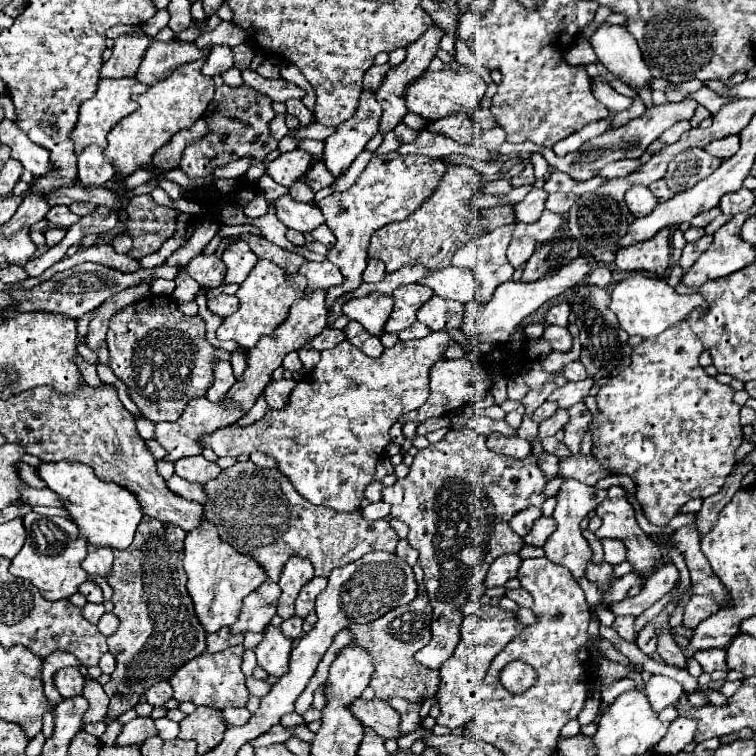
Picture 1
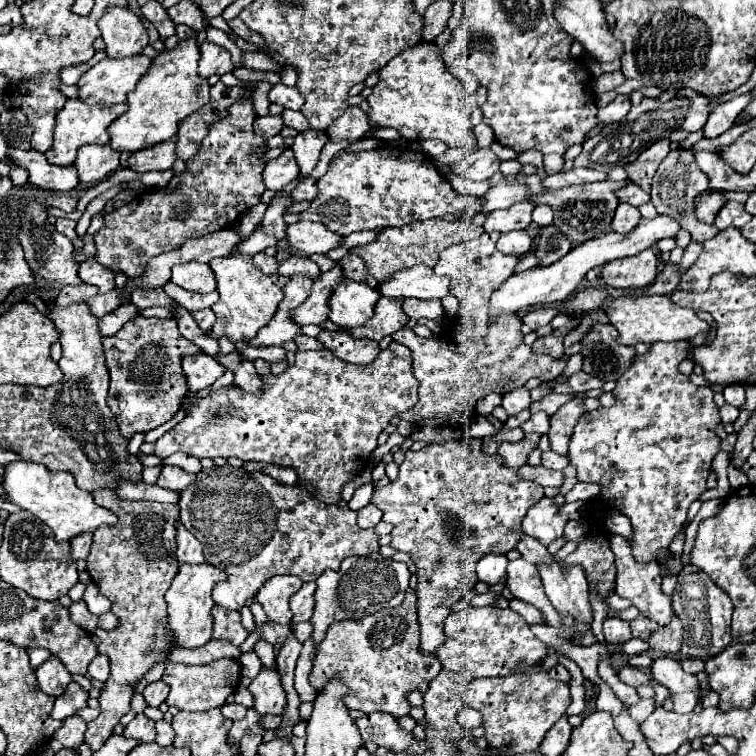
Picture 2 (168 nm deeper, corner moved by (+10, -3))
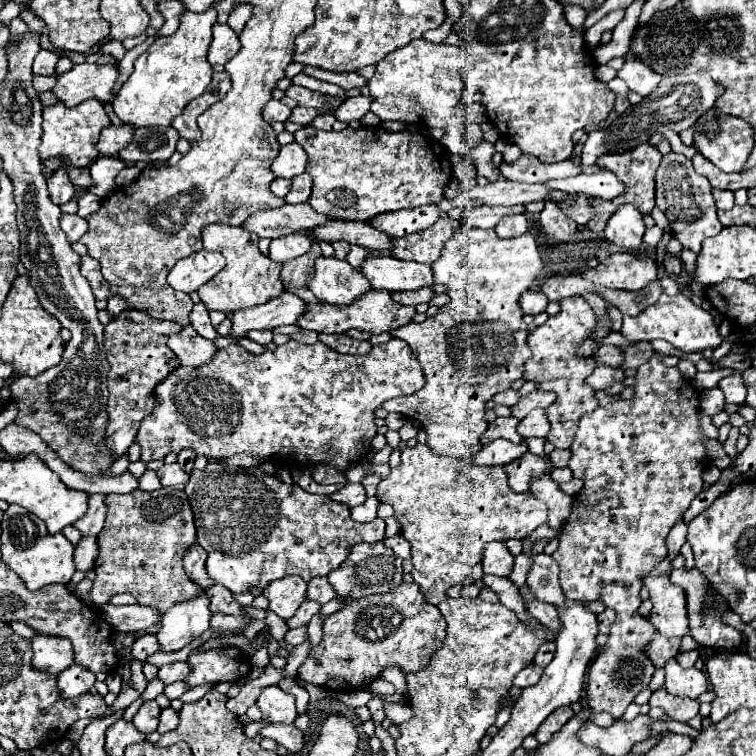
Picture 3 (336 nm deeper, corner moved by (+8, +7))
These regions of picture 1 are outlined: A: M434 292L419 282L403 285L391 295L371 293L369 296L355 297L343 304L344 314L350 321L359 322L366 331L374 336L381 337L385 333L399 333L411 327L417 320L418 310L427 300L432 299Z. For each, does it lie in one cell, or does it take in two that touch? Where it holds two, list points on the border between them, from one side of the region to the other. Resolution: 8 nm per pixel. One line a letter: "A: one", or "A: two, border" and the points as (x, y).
A: two, border (391, 295), (393, 307), (383, 327), (385, 332)

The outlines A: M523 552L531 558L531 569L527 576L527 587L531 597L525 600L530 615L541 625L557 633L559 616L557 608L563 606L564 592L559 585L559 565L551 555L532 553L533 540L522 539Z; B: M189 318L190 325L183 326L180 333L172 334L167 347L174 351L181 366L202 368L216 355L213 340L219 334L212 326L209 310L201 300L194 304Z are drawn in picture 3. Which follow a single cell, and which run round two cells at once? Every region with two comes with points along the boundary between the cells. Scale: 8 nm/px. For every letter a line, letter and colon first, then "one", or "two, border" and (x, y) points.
A: two, border (531, 594), (544, 601), (557, 607)
B: two, border (191, 323), (203, 337), (212, 341)

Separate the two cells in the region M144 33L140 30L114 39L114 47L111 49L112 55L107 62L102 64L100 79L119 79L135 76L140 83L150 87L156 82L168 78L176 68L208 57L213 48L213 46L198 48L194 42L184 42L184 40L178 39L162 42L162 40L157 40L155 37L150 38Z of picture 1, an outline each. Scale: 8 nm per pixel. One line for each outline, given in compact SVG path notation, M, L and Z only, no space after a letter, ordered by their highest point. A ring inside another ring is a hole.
M135 31L114 39L112 55L102 64L100 79L135 76L151 38L144 31Z
M152 37L135 77L143 85L153 86L168 78L176 68L208 57L212 48L198 48L194 42L178 39L162 42Z

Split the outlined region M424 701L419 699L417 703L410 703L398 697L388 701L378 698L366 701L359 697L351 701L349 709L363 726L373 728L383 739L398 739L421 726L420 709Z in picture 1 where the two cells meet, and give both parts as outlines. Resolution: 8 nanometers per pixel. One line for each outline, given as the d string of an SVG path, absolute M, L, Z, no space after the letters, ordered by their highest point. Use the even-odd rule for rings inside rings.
M359 697L351 701L349 709L352 716L363 726L373 728L383 739L398 739L403 736L399 727L400 714L388 704L388 701L378 698L366 701Z
M398 697L388 700L388 704L400 714L399 727L403 735L407 735L421 726L423 719L420 717L420 709L424 701L425 699L419 699L417 703L410 703L410 701Z

